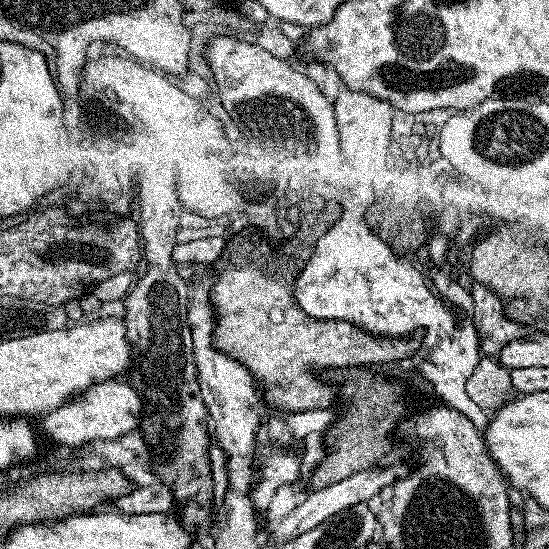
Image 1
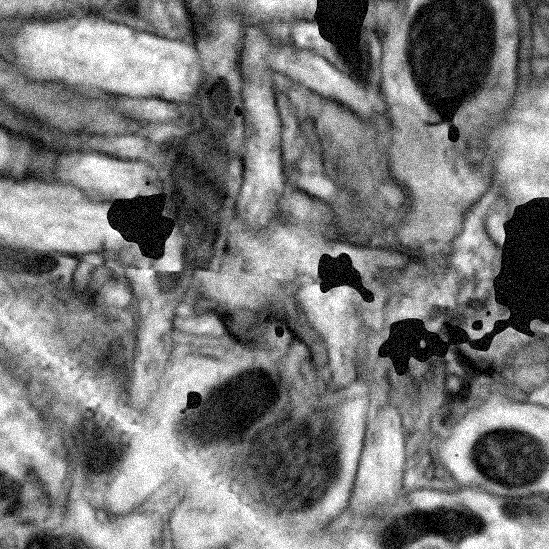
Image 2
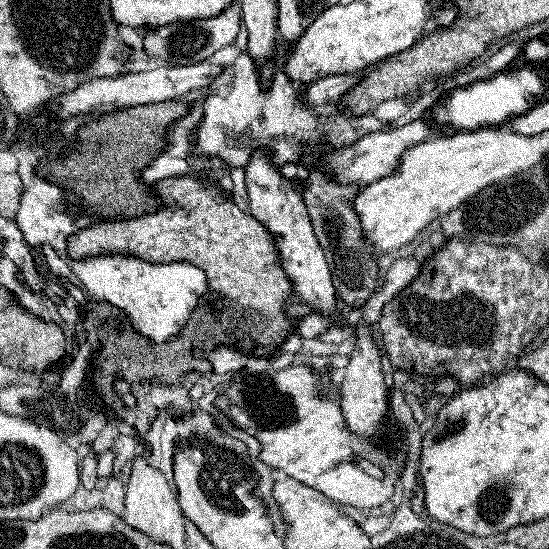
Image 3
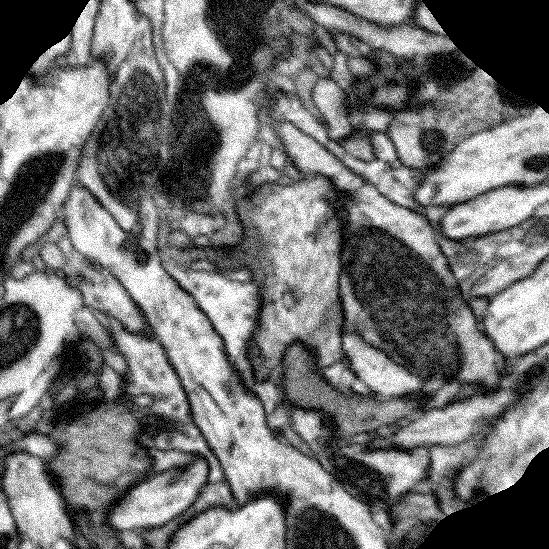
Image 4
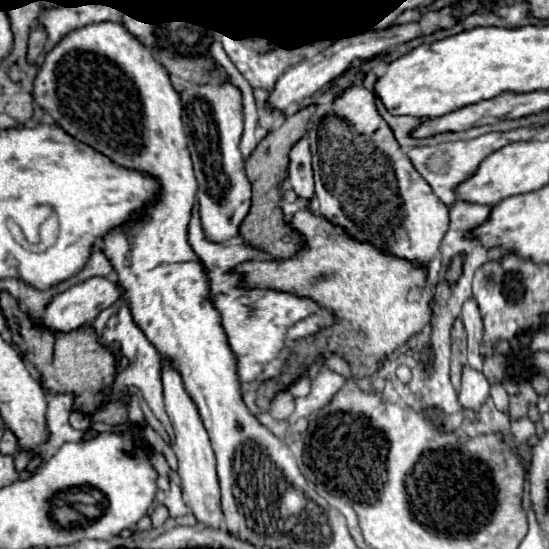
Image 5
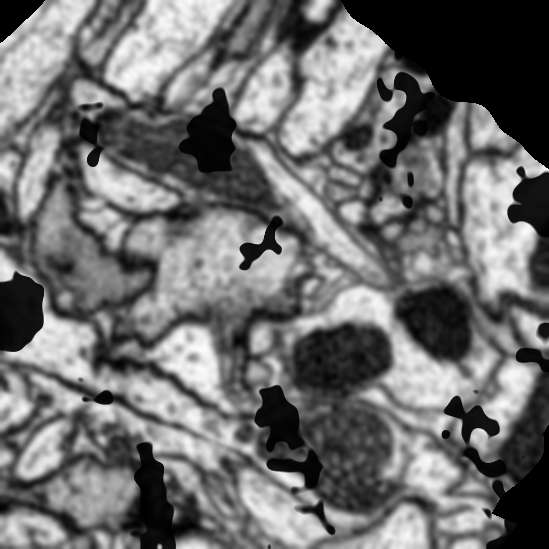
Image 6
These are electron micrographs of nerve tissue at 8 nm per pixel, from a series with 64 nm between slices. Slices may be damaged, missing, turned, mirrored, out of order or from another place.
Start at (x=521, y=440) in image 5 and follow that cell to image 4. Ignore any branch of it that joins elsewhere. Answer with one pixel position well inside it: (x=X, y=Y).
(x=343, y=76)

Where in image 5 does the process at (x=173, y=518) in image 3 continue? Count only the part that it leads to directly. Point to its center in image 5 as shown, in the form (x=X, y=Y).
(x=198, y=466)

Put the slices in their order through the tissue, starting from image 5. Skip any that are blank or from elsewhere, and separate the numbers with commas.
5, 4, 6, 2, 1, 3

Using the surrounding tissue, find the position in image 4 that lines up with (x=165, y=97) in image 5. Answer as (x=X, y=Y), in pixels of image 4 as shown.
(x=360, y=518)

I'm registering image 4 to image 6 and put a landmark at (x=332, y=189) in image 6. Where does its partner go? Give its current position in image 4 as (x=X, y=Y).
(x=369, y=159)

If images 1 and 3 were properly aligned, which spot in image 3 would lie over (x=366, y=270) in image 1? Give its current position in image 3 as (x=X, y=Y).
(x=141, y=305)

